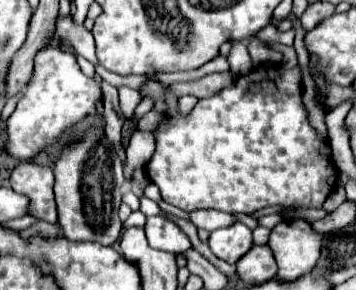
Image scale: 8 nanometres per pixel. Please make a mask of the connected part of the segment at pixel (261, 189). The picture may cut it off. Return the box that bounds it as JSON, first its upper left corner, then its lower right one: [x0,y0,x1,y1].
[146,65,336,215]

